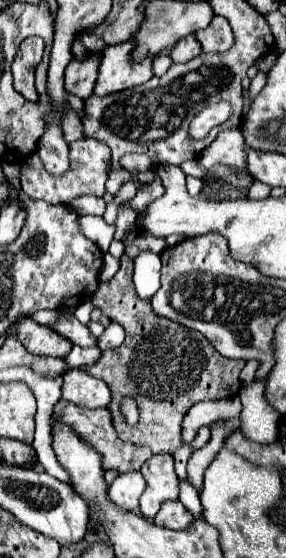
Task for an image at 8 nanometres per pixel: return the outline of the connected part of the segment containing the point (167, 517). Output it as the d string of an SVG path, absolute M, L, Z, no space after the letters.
M169 501L161 507L161 511L155 515L153 521L169 529L187 529L195 519L179 501Z

